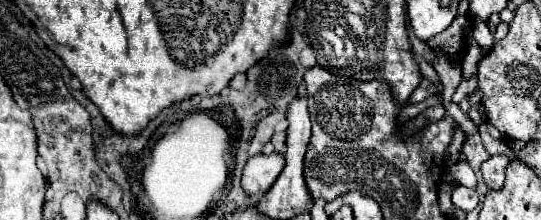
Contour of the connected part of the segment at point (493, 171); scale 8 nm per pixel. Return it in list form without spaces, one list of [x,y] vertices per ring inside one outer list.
[[[494,155],[494,157],[490,157],[482,163],[480,171],[482,171],[482,177],[484,177],[484,181],[490,189],[500,189],[502,187],[504,169],[506,169],[508,163],[510,163],[510,159],[506,155]]]

